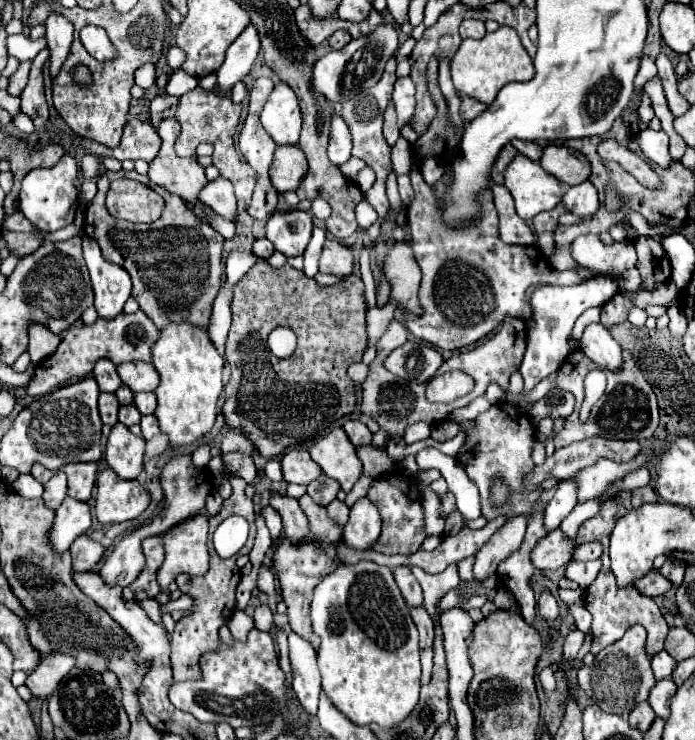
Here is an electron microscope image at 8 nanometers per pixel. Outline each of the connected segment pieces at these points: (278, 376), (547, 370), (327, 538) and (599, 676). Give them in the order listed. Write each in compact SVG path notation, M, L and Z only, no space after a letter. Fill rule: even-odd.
M258 260L248 274L236 284L234 302L232 302L232 328L226 342L226 362L232 368L232 376L228 386L224 388L226 402L222 406L222 416L228 428L244 434L262 458L272 460L284 454L290 448L308 444L316 440L322 432L328 432L336 420L350 414L356 408L354 398L354 382L348 378L346 370L350 364L360 362L366 350L366 304L364 304L364 284L358 276L348 276L346 280L334 286L322 286L316 280L304 276L302 270L296 270L288 264L282 268L272 268L268 262ZM276 326L288 326L298 336L296 352L290 360L278 360L268 350L268 334ZM304 384L312 384L316 388L306 390ZM320 386L330 390L328 394L318 392Z
M594 276L586 280L586 284L578 284L578 286L540 286L532 292L530 308L532 308L534 324L530 322L526 324L528 344L526 344L522 366L518 370L524 378L526 392L530 392L540 380L554 374L556 368L560 368L560 364L568 358L570 354L568 336L572 332L576 318L592 306L604 306L616 292L618 292L618 284L614 276Z
M304 494L300 498L300 508L308 516L310 534L304 540L298 540L298 542L292 542L292 540L280 536L274 542L276 550L274 550L274 556L272 556L272 566L274 566L276 576L278 576L282 600L288 606L290 628L298 636L302 636L304 640L308 640L314 646L314 650L318 650L320 648L320 638L312 630L310 604L312 604L314 588L320 584L320 580L326 578L330 572L334 572L340 566L338 544L342 542L342 526L336 526L336 522L330 520L330 516L326 514L326 508L318 506L308 494Z
M638 624L630 626L618 642L602 648L596 654L596 660L592 666L586 666L586 664L580 666L578 686L604 712L612 712L612 714L618 714L622 718L628 718L630 710L636 704L648 700L648 694L650 694L652 686L656 684L650 660L652 658L646 654L646 630Z

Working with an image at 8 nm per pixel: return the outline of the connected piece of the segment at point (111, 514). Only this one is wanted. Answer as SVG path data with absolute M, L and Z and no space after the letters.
M110 468L96 480L96 518L100 524L116 524L138 518L150 504L150 494L138 480L120 480Z

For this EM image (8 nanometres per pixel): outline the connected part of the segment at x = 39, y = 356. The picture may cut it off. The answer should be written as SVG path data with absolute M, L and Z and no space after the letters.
M32 324L28 328L28 340L30 340L28 342L28 352L32 356L32 364L38 364L46 356L50 356L60 344L60 338L40 324Z

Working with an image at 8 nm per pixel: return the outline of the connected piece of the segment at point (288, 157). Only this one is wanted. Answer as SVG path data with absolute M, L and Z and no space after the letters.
M278 146L270 168L272 186L280 194L294 192L304 180L306 170L308 170L308 162L298 146Z

